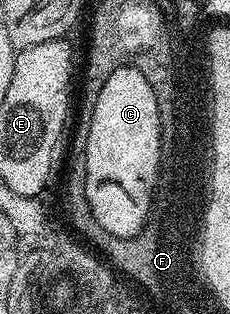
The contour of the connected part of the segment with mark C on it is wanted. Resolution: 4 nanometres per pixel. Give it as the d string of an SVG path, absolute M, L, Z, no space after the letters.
M133 67L119 68L107 78L107 82L103 83L103 88L99 90L97 101L94 106L94 113L91 116L90 134L83 140L85 153L83 159L86 164L86 198L91 206L91 214L94 220L103 226L103 230L109 234L117 235L119 238L130 239L132 236L138 235L145 228L148 218L148 210L152 202L152 192L157 188L157 175L160 170L160 144L161 144L161 124L159 106L156 104L155 93L151 88L147 79L139 70Z

